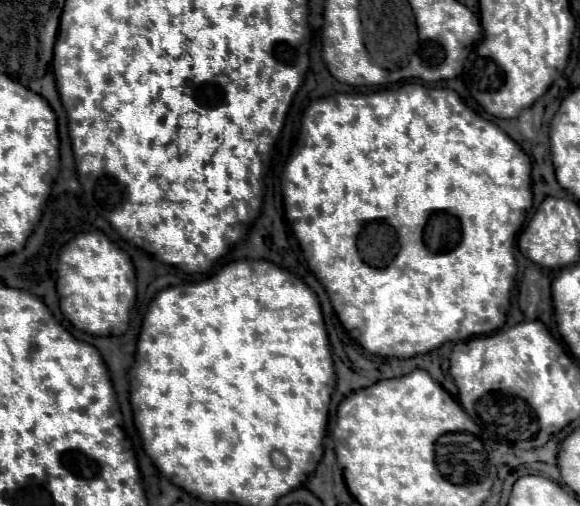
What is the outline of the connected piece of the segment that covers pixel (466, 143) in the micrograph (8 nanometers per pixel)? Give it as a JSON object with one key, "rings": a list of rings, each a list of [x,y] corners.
{"rings":[[[406,82],[394,89],[376,89],[370,93],[338,93],[336,97],[316,99],[309,106],[303,112],[295,145],[280,176],[285,214],[302,245],[310,269],[324,285],[332,307],[350,338],[368,353],[385,359],[408,359],[438,349],[448,341],[456,343],[474,335],[498,331],[506,321],[510,287],[515,281],[514,255],[521,255],[519,248],[514,247],[518,242],[516,238],[524,227],[528,209],[532,207],[528,155],[520,151],[520,147],[496,123],[480,117],[466,103],[462,103],[456,91],[448,88]]]}

